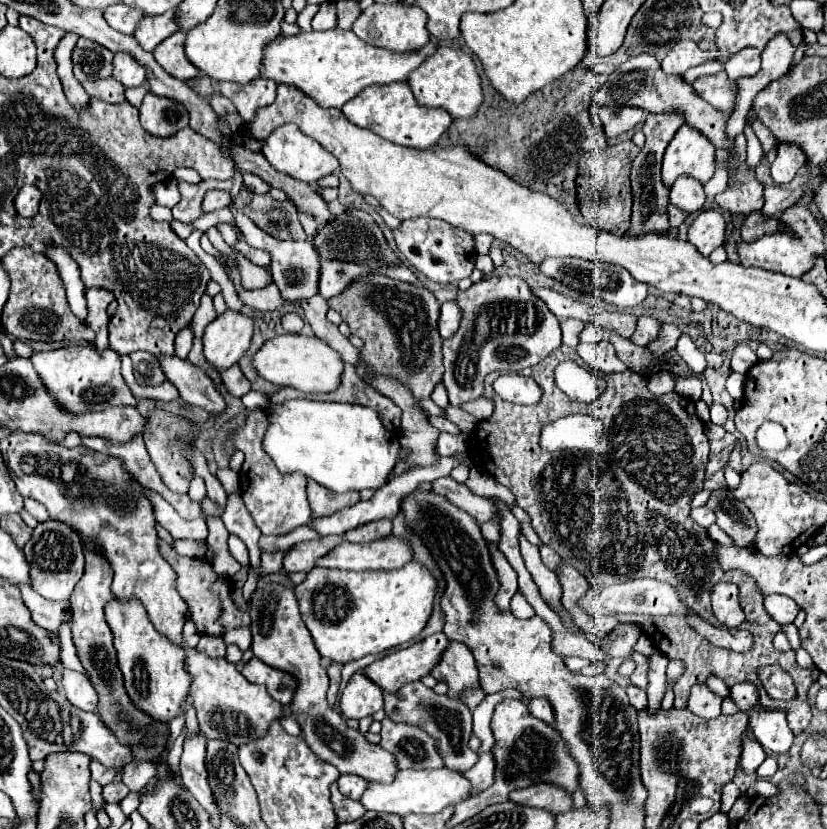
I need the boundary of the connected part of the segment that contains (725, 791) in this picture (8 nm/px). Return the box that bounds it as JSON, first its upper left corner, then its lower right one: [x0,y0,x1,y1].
[721,781,741,813]

